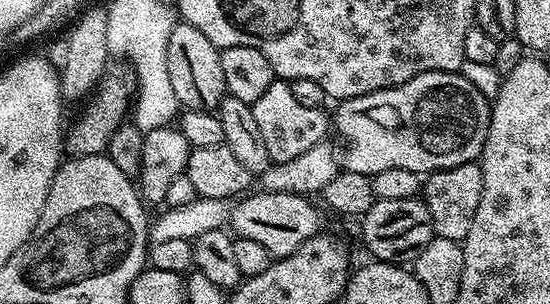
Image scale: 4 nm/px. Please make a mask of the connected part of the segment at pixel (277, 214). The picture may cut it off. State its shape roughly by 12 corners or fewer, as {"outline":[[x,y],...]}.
{"outline":[[256,190],[232,204],[230,228],[274,258],[321,231],[307,196]]}

